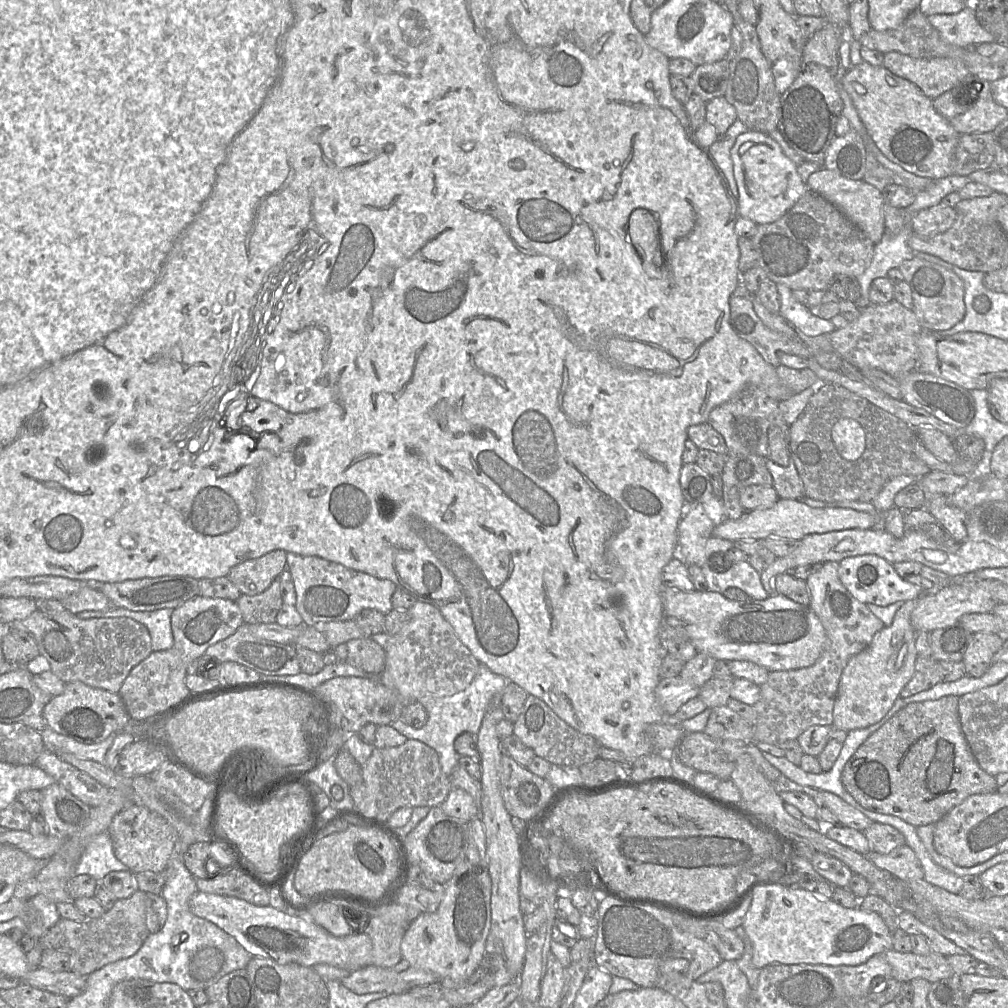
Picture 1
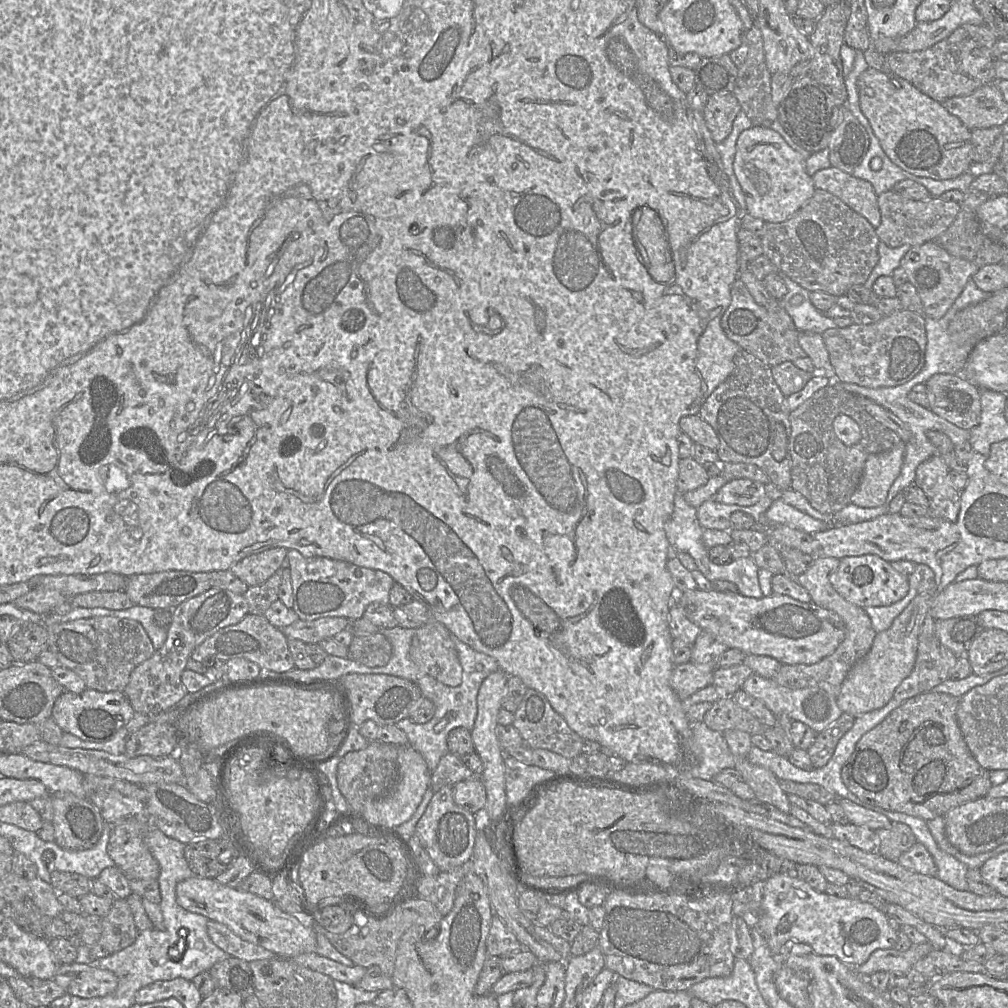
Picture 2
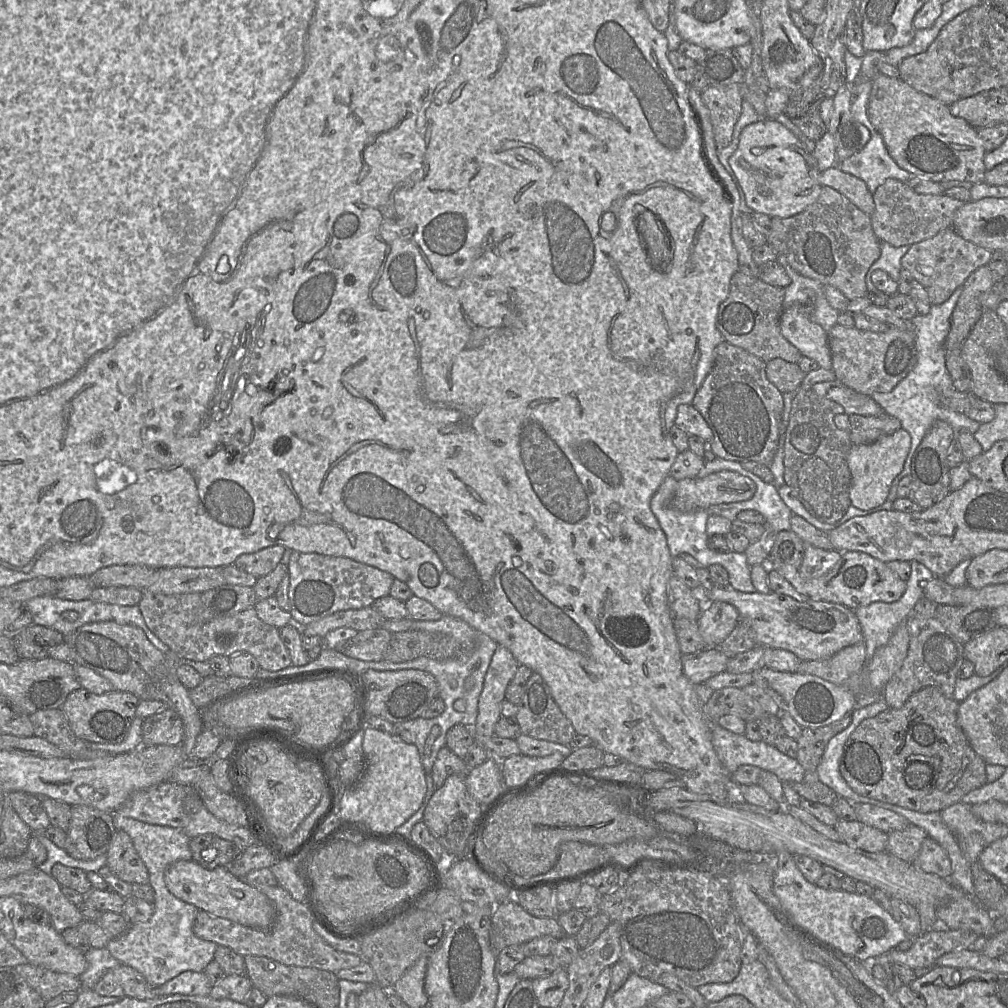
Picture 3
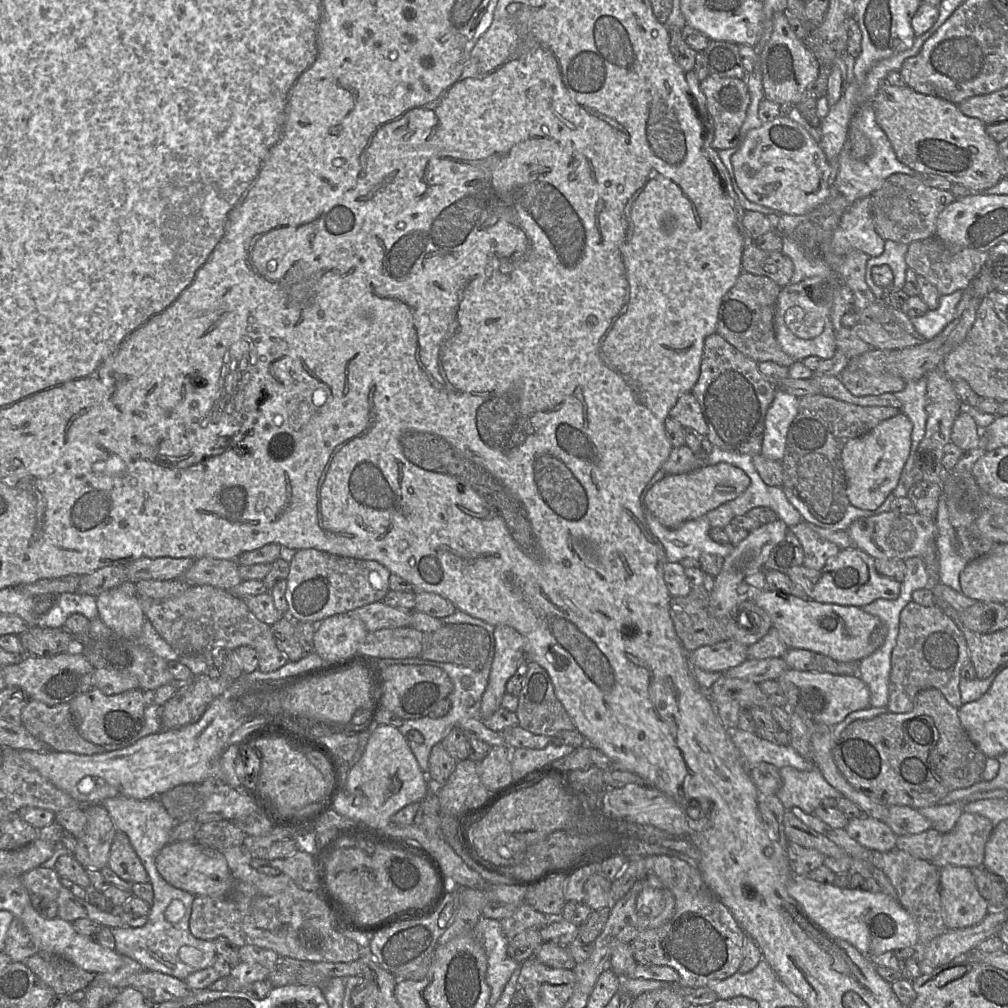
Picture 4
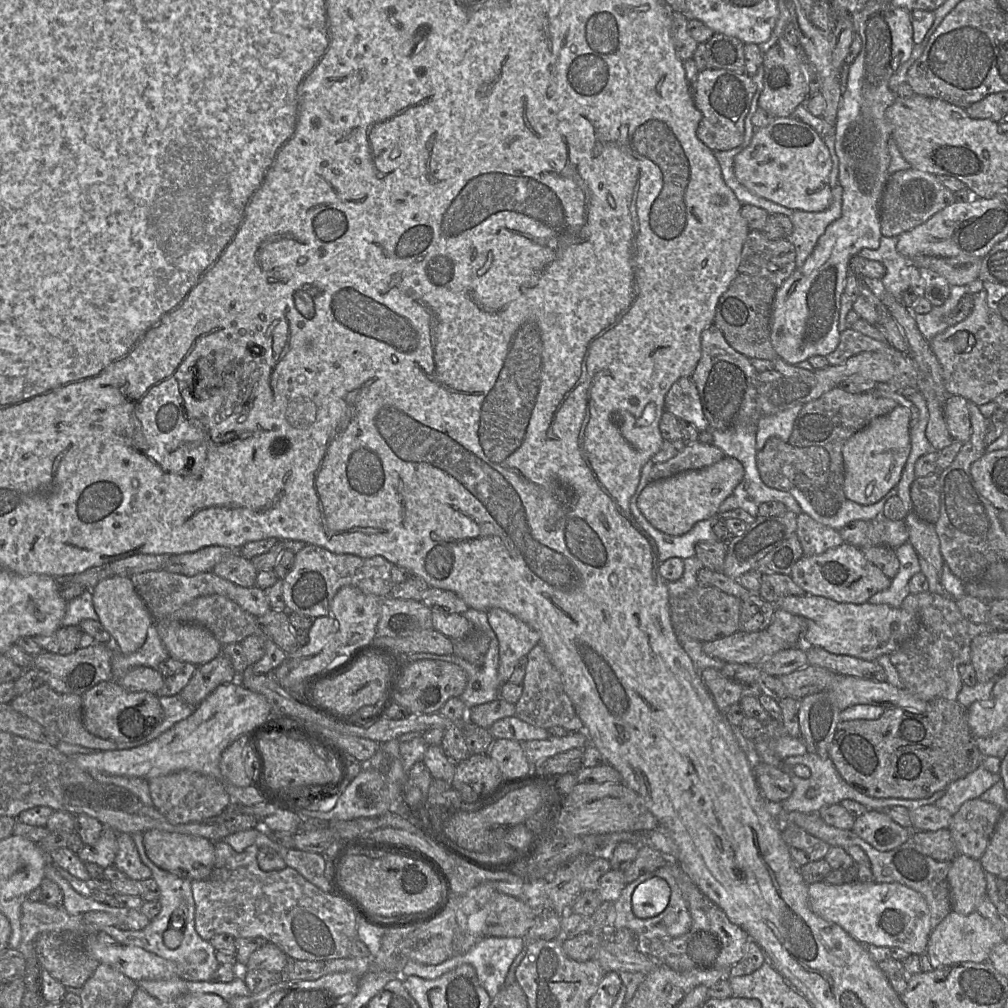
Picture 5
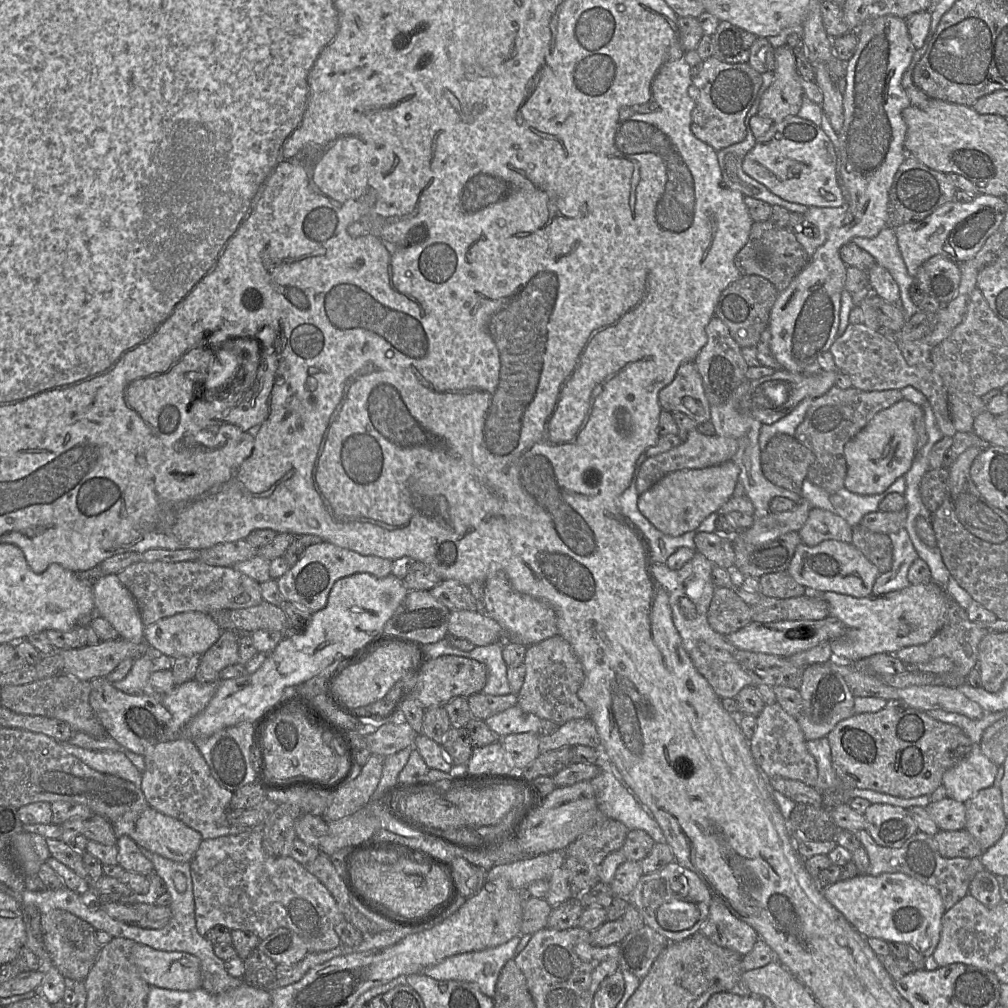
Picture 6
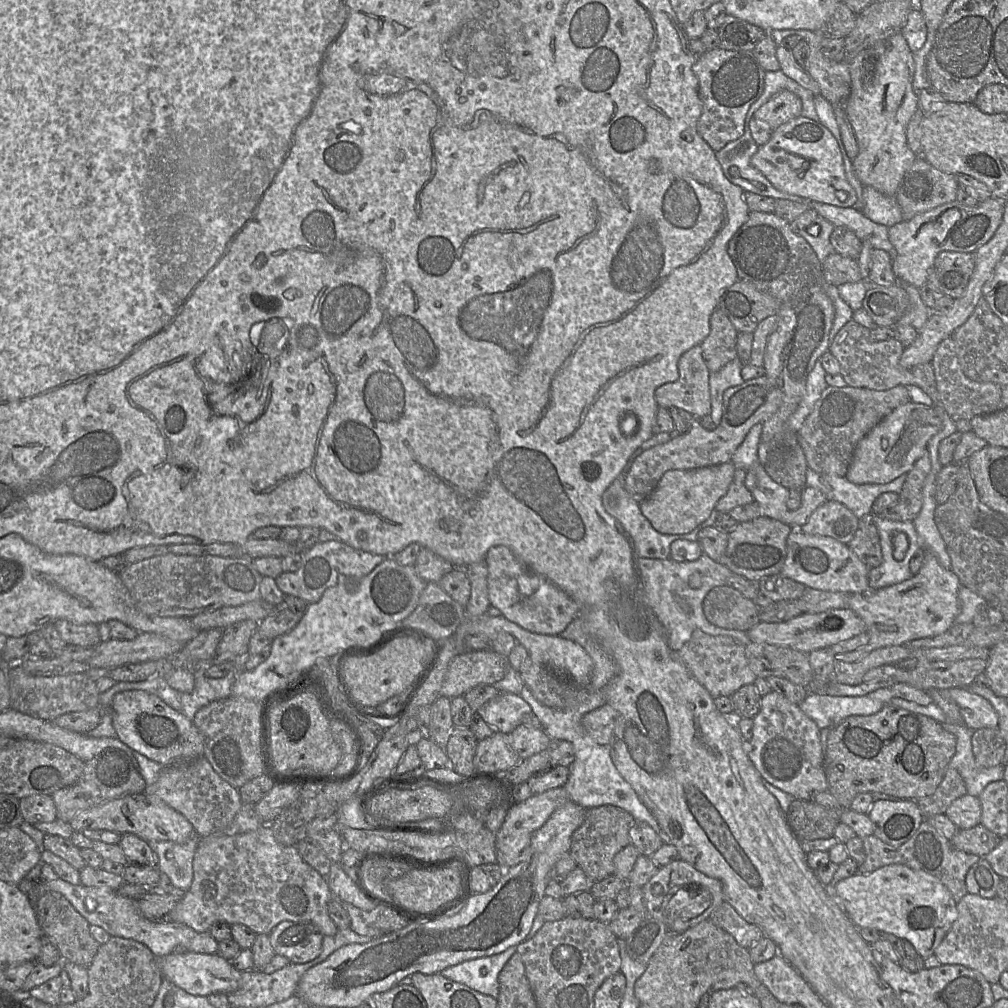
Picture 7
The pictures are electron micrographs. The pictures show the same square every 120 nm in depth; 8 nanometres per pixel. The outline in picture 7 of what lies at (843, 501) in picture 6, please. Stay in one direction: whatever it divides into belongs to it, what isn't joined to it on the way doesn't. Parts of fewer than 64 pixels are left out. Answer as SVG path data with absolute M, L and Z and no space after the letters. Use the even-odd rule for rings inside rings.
M807 468L806 487L820 490L827 500L842 503L859 519L872 514L874 501L884 492L901 492L906 474L902 474L893 481L886 484L854 484L846 477L829 476L819 474Z

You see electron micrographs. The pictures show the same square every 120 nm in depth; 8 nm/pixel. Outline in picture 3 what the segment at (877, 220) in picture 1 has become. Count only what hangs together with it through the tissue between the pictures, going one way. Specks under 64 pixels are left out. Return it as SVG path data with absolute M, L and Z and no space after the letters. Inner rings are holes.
M838 166L822 171L819 180L822 187L832 187L867 215L873 214L875 210L873 194L863 180L843 172Z

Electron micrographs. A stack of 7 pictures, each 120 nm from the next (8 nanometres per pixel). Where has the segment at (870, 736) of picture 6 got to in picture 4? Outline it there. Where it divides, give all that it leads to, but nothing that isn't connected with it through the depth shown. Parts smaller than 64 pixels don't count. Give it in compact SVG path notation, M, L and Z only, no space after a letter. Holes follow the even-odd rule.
M935 688L917 693L914 707L906 713L887 711L871 719L851 722L833 745L834 762L846 781L875 802L914 809L938 805L950 792L968 788L982 780L987 757L968 737L961 725L958 709Z

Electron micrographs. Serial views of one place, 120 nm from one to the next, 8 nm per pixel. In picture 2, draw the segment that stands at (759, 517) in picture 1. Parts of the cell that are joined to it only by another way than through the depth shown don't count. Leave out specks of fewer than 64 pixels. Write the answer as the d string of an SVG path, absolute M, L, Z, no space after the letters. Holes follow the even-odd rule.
M781 498L772 502L765 517L767 525L788 525L809 534L832 528L826 522L815 519L785 503Z

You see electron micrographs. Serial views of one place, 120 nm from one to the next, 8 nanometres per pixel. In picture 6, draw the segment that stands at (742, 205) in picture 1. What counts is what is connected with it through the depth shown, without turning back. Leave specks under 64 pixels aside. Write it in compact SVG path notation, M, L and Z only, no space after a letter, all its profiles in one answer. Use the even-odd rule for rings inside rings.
M799 116L773 123L744 157L742 169L773 194L789 202L820 208L837 208L845 203L837 182L833 143L821 126Z

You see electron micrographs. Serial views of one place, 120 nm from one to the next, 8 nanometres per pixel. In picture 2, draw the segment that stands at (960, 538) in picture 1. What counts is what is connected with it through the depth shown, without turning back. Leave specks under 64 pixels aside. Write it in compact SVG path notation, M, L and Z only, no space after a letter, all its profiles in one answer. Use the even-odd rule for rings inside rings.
M935 454L923 461L916 469L915 483L924 491L929 501L929 509L933 516L955 522L960 511L960 491L953 485L949 477L950 468L945 461Z

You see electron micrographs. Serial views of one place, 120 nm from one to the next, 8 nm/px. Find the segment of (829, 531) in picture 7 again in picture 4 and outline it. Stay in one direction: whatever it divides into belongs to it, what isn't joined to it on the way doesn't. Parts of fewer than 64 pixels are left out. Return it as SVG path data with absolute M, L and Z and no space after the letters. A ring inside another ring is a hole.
M801 521L789 528L801 542L804 551L803 564L810 569L823 568L827 560L841 550L836 544L822 538L810 527L810 523Z

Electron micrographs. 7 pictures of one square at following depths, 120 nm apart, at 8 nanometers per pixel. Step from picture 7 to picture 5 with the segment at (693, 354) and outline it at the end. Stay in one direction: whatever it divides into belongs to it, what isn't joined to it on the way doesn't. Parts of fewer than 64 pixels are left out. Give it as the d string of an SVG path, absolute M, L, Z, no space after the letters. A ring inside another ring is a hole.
M681 377L674 382L665 396L664 407L678 419L692 423L699 432L710 431L698 389L691 377Z

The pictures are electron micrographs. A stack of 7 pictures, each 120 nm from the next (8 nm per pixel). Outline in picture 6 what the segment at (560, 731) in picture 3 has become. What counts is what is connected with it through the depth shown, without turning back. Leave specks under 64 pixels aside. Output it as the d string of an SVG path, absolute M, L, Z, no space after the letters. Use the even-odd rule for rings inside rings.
M556 635L528 646L524 665L524 683L516 695L517 704L523 711L558 725L588 717L588 709L578 697L578 690L585 677L584 670L571 645L565 639Z

